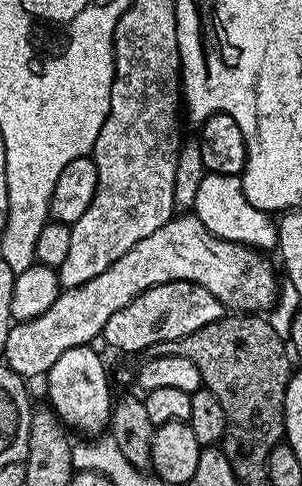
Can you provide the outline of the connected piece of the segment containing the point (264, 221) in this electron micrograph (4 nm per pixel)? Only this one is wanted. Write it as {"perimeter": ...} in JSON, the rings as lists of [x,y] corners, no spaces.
{"perimeter":[[[206,173],[197,190],[192,211],[208,231],[212,231],[218,238],[240,242],[241,245],[248,245],[259,251],[273,250],[278,244],[277,222],[271,214],[253,207],[252,203],[248,202],[239,176]]]}

